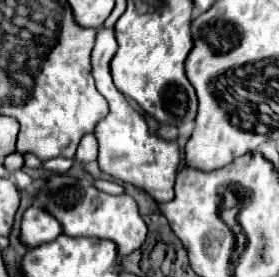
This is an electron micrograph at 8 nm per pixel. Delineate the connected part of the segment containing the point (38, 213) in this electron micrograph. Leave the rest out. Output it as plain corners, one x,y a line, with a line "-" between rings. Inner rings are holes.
31,205
21,219
19,241
25,247
39,247
39,243
49,243
61,235
61,225
45,209

